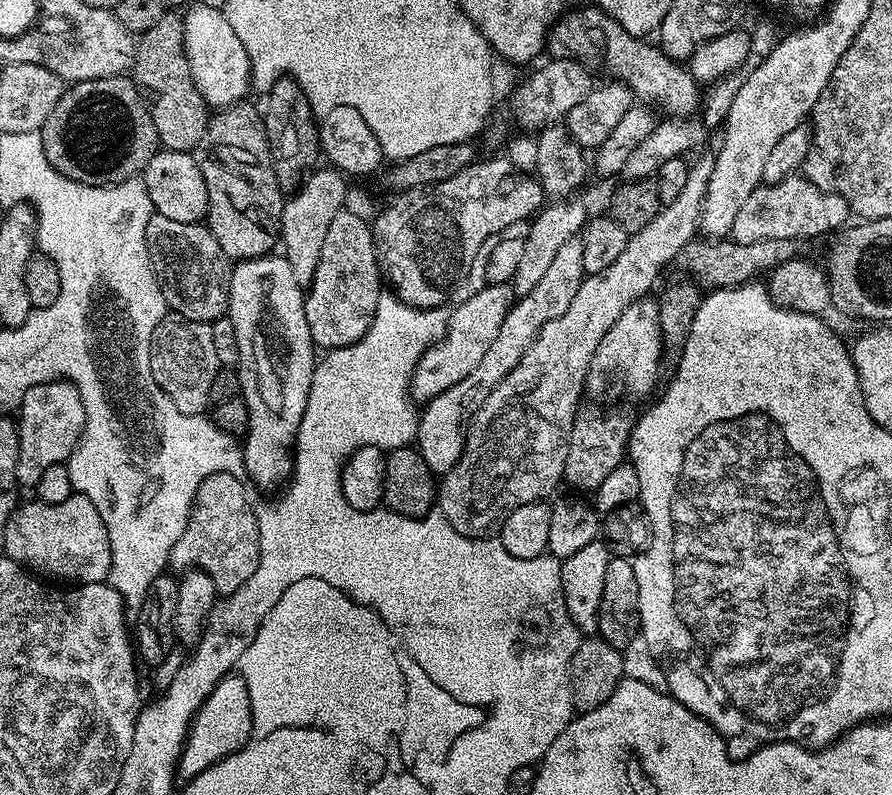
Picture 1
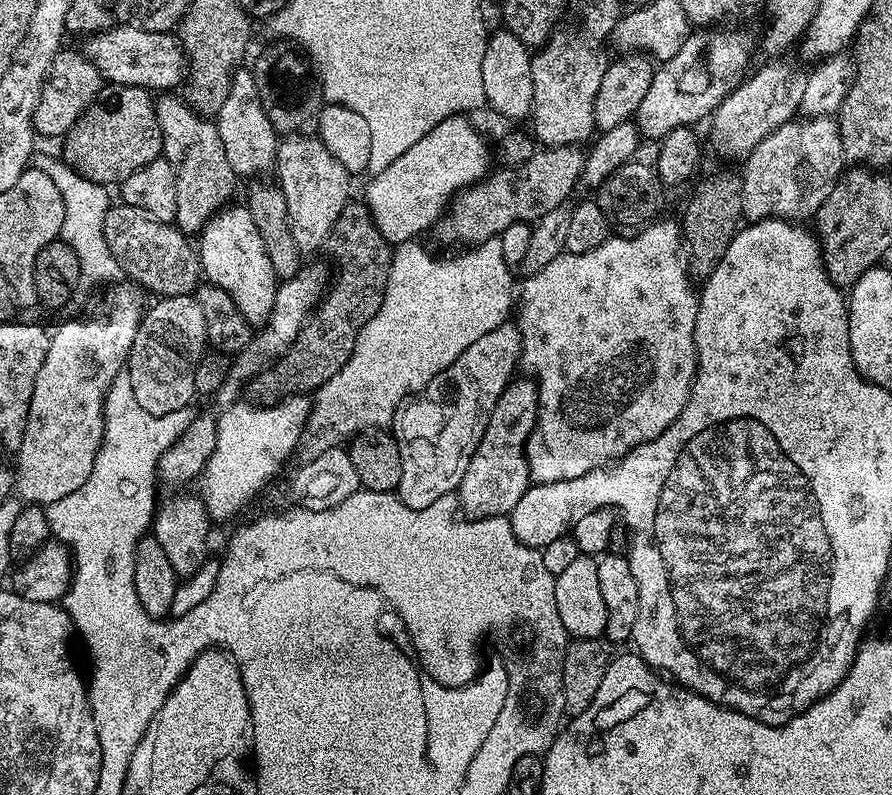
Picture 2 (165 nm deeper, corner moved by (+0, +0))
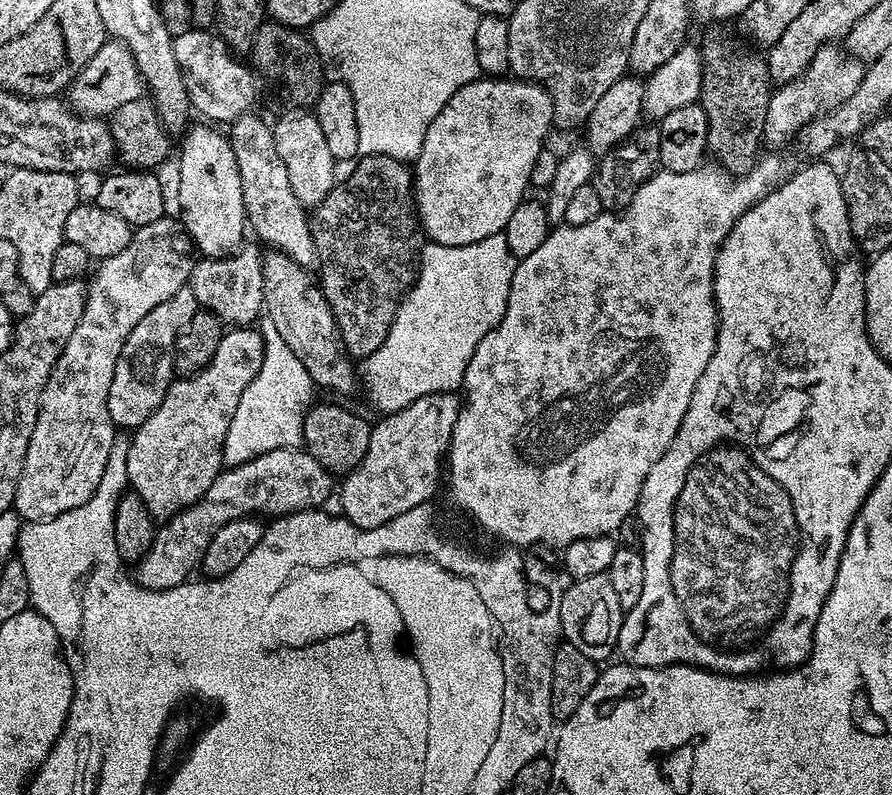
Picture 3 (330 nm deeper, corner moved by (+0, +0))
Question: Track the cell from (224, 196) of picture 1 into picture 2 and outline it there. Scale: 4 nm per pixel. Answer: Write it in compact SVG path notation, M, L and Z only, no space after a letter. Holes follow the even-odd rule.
M176 94L157 95L154 103L164 143L162 158L170 162L178 182L178 210L174 223L185 234L199 234L217 212L233 203L238 177L226 159L226 146L222 146L215 123L200 115L183 95L172 95Z

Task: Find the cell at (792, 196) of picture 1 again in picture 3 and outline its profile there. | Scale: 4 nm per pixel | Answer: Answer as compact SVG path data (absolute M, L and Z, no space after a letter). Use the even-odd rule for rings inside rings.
M835 43L824 45L806 66L804 73L783 86L777 87L768 97L766 122L764 123L764 139L770 145L784 144L795 137L811 120L816 119L825 110L837 108L858 90L866 71L865 61L848 55L843 47Z

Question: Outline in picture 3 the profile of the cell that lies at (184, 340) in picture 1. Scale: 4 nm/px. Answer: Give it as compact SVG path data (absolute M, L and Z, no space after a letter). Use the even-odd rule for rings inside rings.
M186 286L178 290L166 302L154 306L134 330L126 338L122 346L122 354L114 366L114 378L110 382L108 409L110 418L117 429L134 430L158 410L162 398L166 398L166 390L171 386L176 371L176 339L180 332L194 318L198 305L194 294Z

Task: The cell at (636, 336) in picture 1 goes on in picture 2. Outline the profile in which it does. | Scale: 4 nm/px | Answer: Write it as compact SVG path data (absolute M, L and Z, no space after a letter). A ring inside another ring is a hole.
M657 219L655 224L649 224L643 232L636 236L609 235L602 246L590 250L586 254L574 254L565 251L563 256L554 258L550 266L542 266L538 274L527 277L518 288L518 311L514 323L520 330L520 363L527 375L535 379L540 394L540 415L536 421L536 431L528 440L526 455L528 470L532 484L546 482L562 482L570 478L582 478L582 474L590 474L596 468L619 462L631 448L650 442L662 434L682 414L686 402L692 393L692 383L696 377L696 343L694 342L694 326L696 315L700 309L698 292L692 289L693 277L686 267L682 255L682 228L672 220Z

